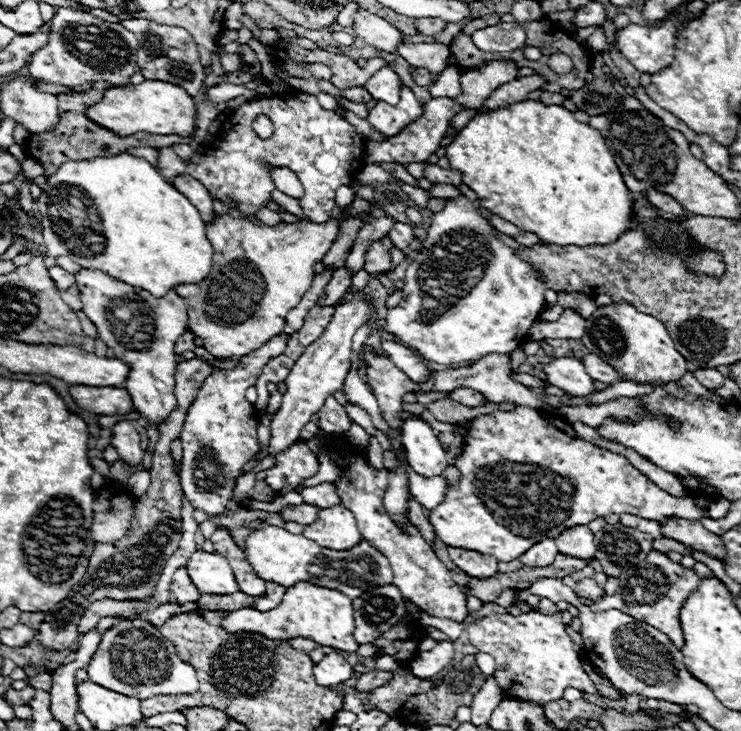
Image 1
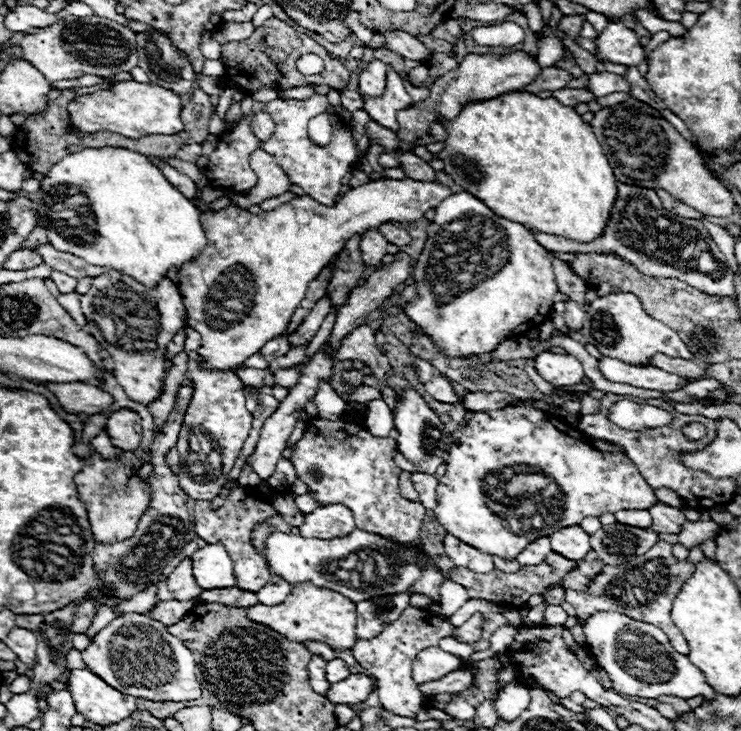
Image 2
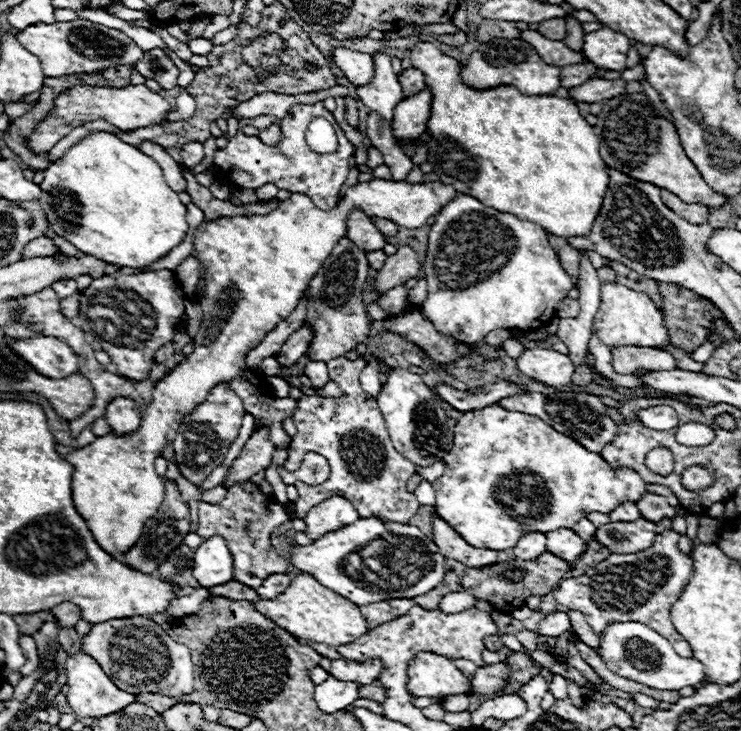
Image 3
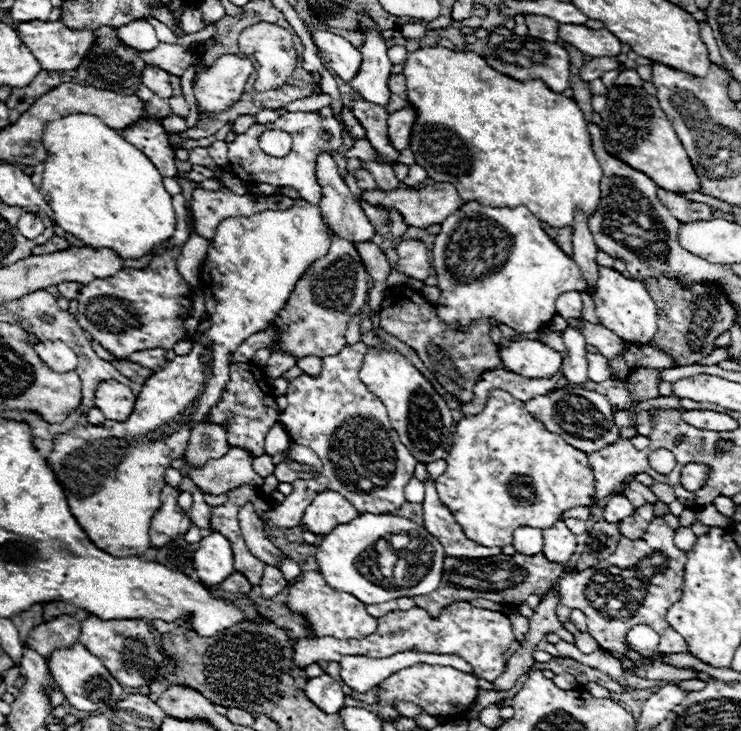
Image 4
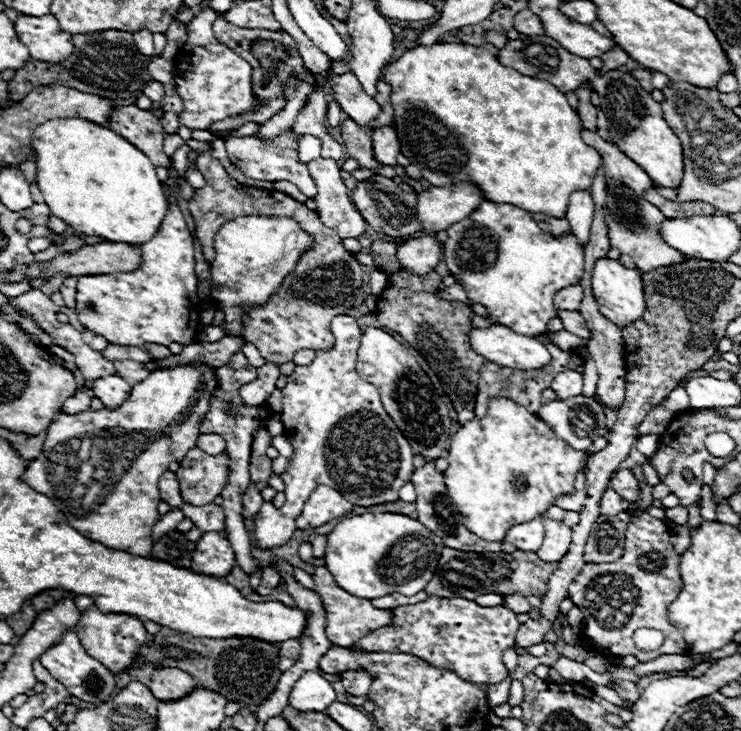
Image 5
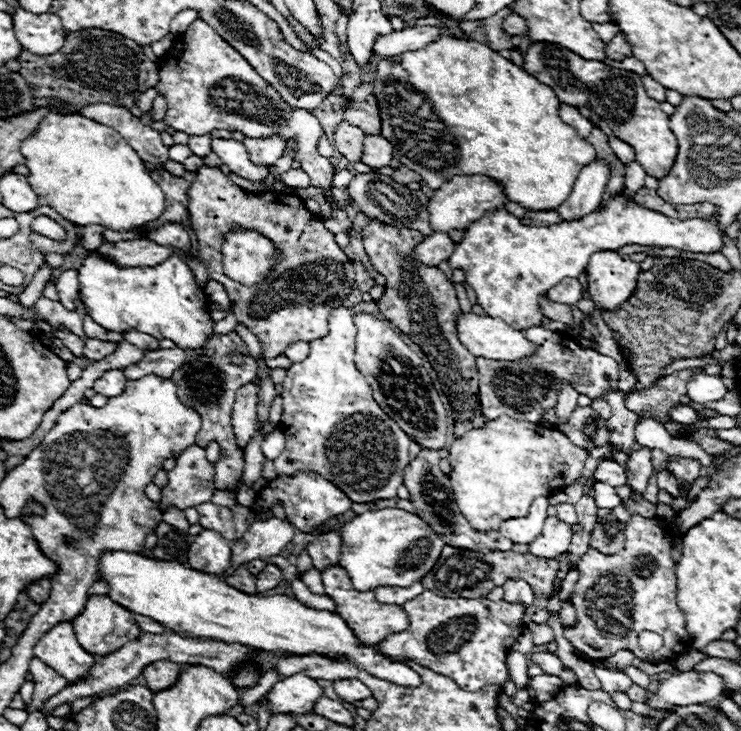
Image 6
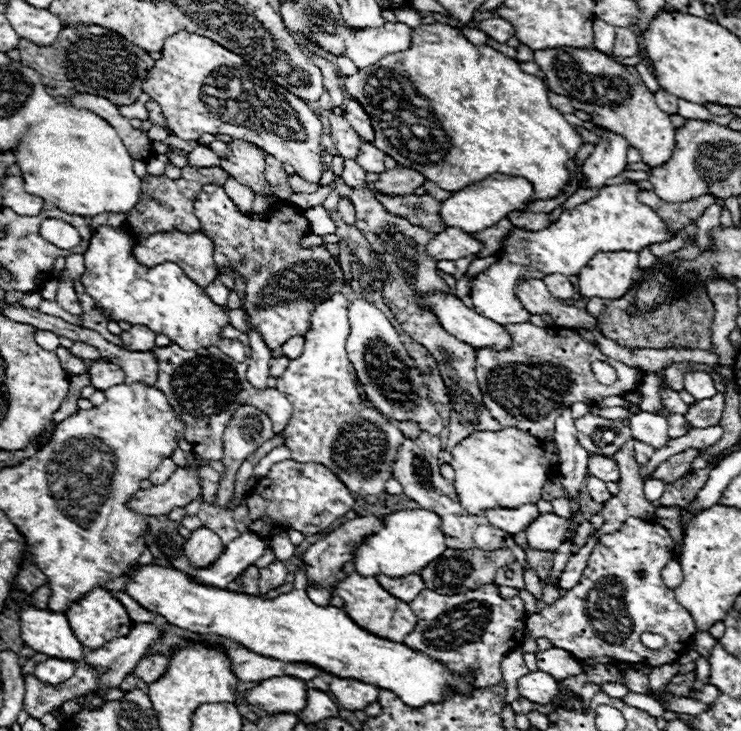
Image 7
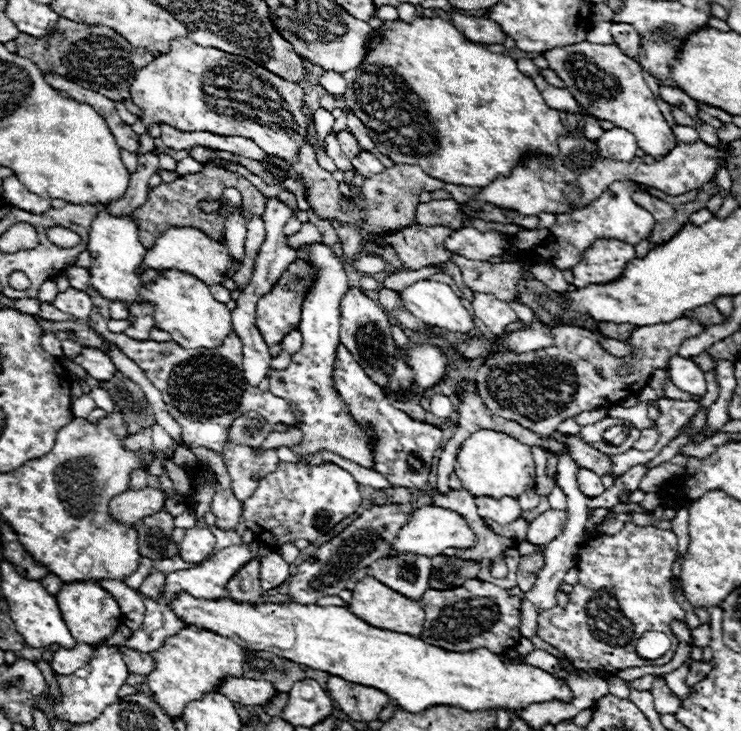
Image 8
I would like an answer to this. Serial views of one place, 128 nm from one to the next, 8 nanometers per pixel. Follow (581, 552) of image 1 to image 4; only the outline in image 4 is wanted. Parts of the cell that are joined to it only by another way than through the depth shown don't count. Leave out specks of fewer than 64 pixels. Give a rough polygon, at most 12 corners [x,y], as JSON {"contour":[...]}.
{"contour":[[562,520],[544,530],[542,554],[566,564],[578,548]]}

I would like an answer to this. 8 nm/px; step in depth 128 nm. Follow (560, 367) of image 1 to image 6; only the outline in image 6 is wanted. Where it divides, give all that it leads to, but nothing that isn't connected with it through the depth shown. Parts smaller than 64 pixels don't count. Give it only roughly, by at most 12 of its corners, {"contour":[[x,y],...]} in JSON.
{"contour":[[462,312],[458,340],[490,360],[518,360],[534,346],[498,318]]}

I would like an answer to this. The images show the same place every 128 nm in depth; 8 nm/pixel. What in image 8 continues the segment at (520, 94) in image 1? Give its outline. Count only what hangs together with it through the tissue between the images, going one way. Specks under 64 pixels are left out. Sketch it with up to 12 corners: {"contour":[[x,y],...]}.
{"contour":[[612,22],[612,38],[628,56],[638,56],[638,32]]}

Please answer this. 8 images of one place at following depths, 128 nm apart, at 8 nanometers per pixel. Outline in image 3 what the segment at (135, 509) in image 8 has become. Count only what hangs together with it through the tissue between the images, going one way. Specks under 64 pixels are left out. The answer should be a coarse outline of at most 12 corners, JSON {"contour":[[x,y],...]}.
{"contour":[[254,432],[230,464],[222,486],[248,482],[266,470],[274,444]]}

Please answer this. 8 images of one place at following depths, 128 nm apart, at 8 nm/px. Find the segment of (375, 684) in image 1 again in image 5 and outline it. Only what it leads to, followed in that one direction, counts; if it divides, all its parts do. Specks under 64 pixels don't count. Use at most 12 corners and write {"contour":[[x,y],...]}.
{"contour":[[304,672],[288,694],[300,712],[324,712],[336,692],[320,672]]}

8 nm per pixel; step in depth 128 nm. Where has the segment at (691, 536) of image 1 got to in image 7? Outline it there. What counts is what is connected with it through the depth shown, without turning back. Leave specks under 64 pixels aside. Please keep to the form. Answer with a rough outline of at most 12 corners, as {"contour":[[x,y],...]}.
{"contour":[[590,454],[588,474],[602,482],[618,482],[612,458]]}

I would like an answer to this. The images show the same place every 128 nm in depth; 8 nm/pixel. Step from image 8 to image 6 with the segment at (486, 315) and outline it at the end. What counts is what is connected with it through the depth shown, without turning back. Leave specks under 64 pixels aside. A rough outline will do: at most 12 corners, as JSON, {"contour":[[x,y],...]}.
{"contour":[[618,192],[580,220],[524,226],[506,208],[466,228],[448,264],[488,316],[540,326],[540,294],[594,252],[702,254],[718,224]]}

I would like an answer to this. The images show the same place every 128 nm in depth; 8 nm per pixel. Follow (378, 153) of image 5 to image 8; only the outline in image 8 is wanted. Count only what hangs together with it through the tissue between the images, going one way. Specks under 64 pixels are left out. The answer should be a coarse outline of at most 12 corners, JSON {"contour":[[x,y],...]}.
{"contour":[[362,150],[352,158],[356,174],[370,178],[384,170],[372,152]]}

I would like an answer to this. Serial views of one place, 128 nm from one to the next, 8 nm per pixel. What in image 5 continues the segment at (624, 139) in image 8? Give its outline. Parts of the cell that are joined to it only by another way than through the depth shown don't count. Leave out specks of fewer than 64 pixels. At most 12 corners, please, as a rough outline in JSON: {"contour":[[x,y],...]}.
{"contour":[[574,190],[566,208],[572,234],[590,238],[594,200],[588,190]]}

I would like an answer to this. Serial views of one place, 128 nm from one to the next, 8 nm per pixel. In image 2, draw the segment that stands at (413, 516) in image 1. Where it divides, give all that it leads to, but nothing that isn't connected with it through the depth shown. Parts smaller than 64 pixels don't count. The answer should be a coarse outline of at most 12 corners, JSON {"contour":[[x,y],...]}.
{"contour":[[410,472],[400,474],[400,492],[408,500],[418,500]]}

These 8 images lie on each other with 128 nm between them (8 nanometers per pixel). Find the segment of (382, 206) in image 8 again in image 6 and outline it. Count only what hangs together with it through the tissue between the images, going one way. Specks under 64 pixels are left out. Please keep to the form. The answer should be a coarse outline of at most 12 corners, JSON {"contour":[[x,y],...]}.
{"contour":[[398,168],[390,178],[396,184],[410,184],[422,180],[416,172]]}

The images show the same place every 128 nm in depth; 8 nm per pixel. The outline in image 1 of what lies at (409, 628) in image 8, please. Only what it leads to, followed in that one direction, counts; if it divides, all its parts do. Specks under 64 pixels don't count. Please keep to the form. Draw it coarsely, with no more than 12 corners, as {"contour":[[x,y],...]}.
{"contour":[[298,582],[270,612],[244,608],[222,626],[272,640],[310,638],[356,652],[352,600]]}

